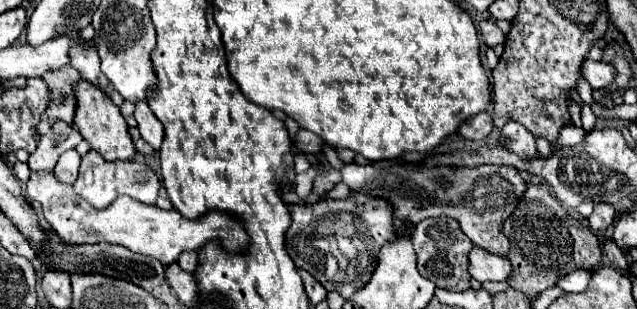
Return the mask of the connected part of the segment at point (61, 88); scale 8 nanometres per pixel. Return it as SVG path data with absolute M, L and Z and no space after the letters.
M67 65L57 71L49 71L43 77L43 81L47 81L47 87L51 89L51 101L37 125L39 133L47 133L57 121L65 121L67 125L73 123L75 109L77 109L73 85L79 83L81 77L71 65Z

